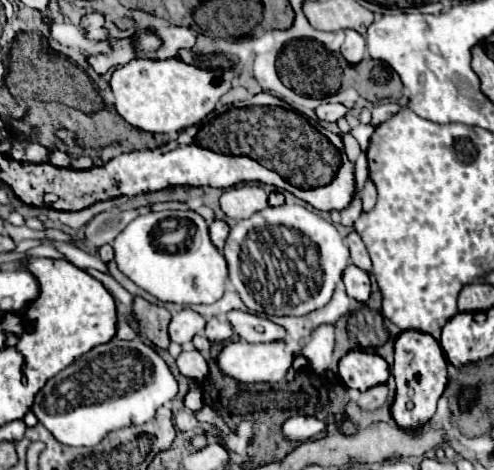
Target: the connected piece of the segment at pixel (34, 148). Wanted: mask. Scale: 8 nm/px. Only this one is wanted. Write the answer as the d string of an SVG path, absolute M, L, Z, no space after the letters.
M33 142L27 146L26 155L29 161L34 164L48 160L48 150L37 142Z

